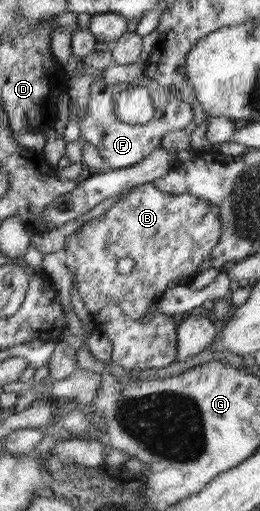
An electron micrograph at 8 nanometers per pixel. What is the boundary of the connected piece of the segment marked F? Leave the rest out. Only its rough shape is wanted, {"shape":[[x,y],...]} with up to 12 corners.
{"shape":[[145,74],[154,116],[127,125],[115,113],[124,85],[91,83],[81,138],[110,169],[132,168],[166,134],[192,124],[193,108]]}

